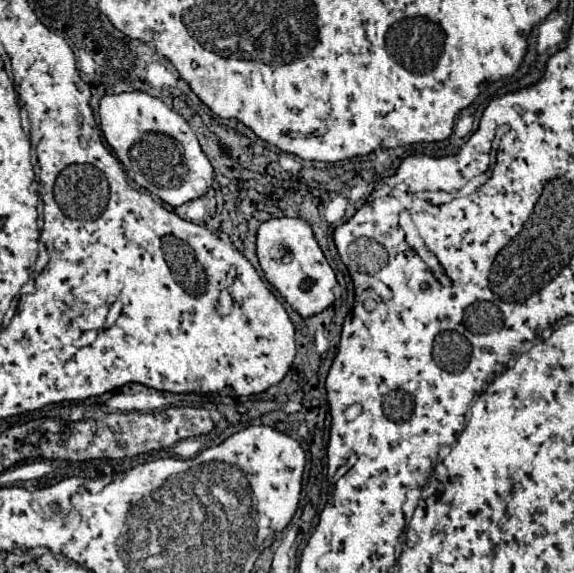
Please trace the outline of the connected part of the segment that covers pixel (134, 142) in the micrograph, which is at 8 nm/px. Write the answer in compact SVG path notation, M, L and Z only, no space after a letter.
M145 92L103 96L99 104L103 136L125 166L129 178L169 206L201 198L213 182L213 166L203 154L195 132L163 100Z

